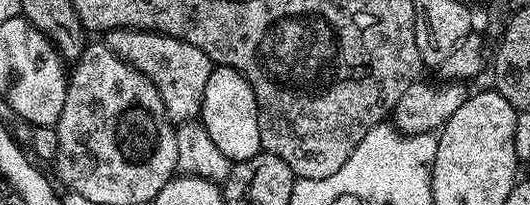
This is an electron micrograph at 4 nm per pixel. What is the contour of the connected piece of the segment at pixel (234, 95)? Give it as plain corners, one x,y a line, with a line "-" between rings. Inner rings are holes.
214,66
211,77
207,77
207,90
203,93
199,121
214,139
223,157
227,157
233,163
247,161
260,155
263,150
259,137
259,113
255,93
243,77
243,73
235,69

